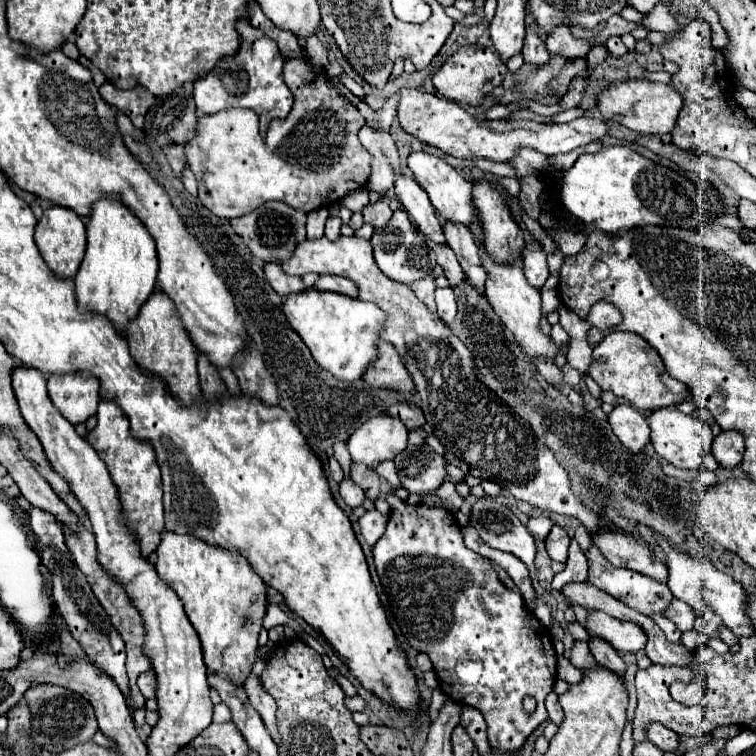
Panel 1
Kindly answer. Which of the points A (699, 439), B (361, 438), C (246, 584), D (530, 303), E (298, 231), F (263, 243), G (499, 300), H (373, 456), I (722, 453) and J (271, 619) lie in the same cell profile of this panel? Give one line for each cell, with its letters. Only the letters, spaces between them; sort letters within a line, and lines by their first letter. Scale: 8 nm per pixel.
A
B H
C
D G
E F
I
J

